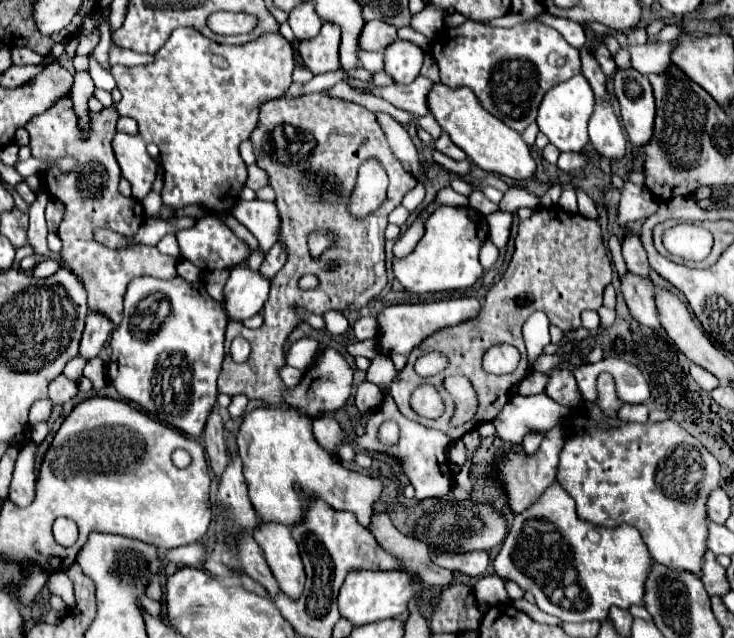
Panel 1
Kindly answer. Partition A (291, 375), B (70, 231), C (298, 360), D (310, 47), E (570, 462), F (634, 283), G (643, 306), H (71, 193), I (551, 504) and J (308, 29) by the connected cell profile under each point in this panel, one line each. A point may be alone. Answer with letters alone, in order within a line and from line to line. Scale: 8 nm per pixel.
A
B H
C
D
E
F G
I
J

